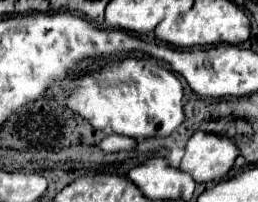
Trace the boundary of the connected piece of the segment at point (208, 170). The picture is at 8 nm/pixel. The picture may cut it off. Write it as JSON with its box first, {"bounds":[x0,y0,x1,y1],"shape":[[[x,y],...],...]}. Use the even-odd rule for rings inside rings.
{"bounds":[181,133,239,183],"shape":[[[195,133],[187,141],[185,157],[181,159],[181,171],[189,173],[197,183],[211,183],[223,179],[235,159],[239,157],[239,147],[225,135]]]}

